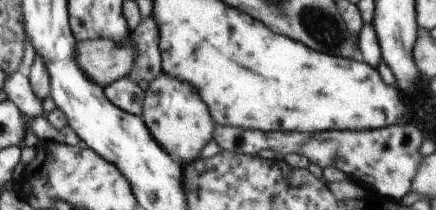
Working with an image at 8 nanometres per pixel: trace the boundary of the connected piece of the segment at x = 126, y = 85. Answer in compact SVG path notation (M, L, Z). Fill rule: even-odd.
M130 78L114 81L103 89L106 98L121 111L141 117L146 93Z

